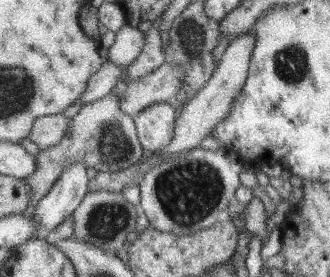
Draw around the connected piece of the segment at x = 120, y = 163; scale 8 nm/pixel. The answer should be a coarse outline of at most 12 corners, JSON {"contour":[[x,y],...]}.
{"contour":[[121,94],[82,106],[70,135],[36,155],[23,179],[31,209],[64,167],[98,172],[134,165],[145,150]]}

